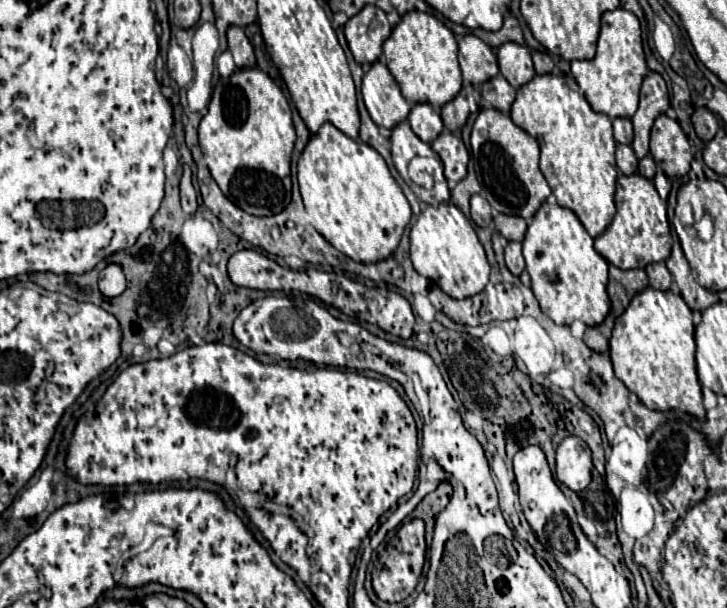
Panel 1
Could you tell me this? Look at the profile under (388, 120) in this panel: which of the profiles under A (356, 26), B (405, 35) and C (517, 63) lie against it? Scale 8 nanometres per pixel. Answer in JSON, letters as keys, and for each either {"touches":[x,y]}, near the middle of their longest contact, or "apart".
{"A":{"touches":[372,62]},"B":{"touches":[396,81]},"C":"apart"}

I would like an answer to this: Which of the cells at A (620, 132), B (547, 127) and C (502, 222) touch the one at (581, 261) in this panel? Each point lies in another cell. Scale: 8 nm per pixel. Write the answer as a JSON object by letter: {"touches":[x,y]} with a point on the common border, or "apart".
{"A":"apart","B":{"touches":[575,214]},"C":{"touches":[525,231]}}

